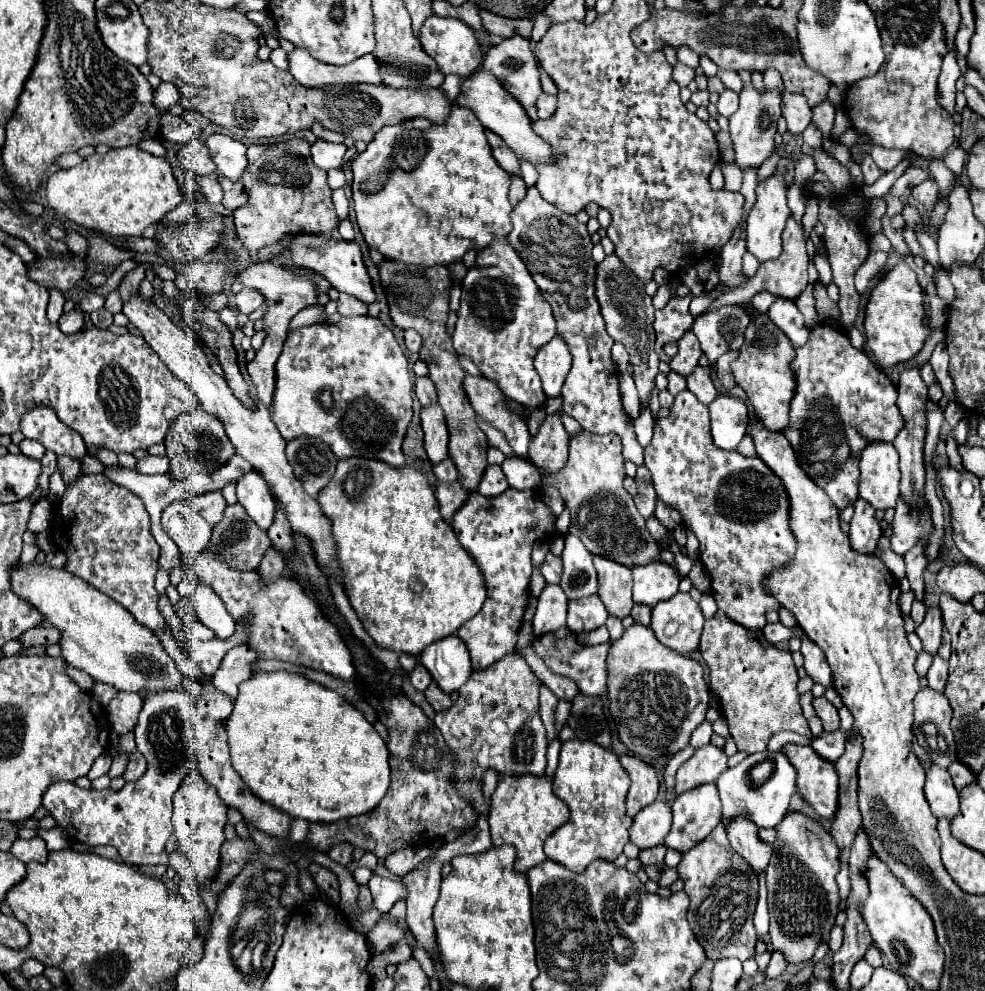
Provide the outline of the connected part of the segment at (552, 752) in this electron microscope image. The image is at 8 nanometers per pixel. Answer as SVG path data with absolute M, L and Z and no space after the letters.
M553 740L551 746L547 748L547 772L553 774L555 768L557 768L557 756L559 756L559 746L561 742L559 740Z

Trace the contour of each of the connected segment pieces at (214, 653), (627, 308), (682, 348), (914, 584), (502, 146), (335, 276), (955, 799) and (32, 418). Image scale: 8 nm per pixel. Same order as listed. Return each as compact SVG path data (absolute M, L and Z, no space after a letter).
M165 594L159 596L159 610L165 616L165 620L171 624L171 630L177 638L179 648L201 668L201 672L205 676L215 674L215 670L219 668L219 664L221 664L221 660L223 660L223 656L227 654L229 648L247 642L247 628L243 628L243 622L237 622L235 634L229 636L227 640L213 638L209 642L201 642L201 640L195 640L195 638L191 638L189 634L183 632L181 620L177 618L177 614L175 614L175 610L173 610L173 606L171 606L171 602Z
M611 254L601 264L597 264L597 276L595 276L595 296L601 306L601 316L605 318L607 332L613 340L625 344L629 352L629 362L633 366L633 380L639 390L641 402L649 402L649 392L655 388L655 376L659 358L653 348L655 344L655 332L653 332L653 318L655 308L651 302L651 296L645 294L645 284L623 266L623 262Z
M687 332L681 340L679 340L679 352L671 358L671 370L681 374L681 376L689 376L695 366L697 366L697 360L701 356L701 346L699 346L699 340L695 338L693 332Z
M915 544L915 548L911 548L911 552L907 552L905 564L907 564L907 578L911 582L911 588L915 592L915 598L923 600L923 570L929 564L927 556L925 556L925 548L927 544Z
M487 130L485 134L487 134L487 140L489 140L489 144L491 144L493 158L497 160L497 164L499 164L507 174L511 174L511 176L521 176L519 160L517 160L517 156L511 152L511 148L507 148L507 144L505 144L499 136L491 134L489 130Z
M297 234L291 240L291 244L289 244L289 252L291 252L291 260L293 260L295 266L307 268L307 270L311 270L311 272L327 278L337 292L345 292L349 296L355 296L357 300L361 300L365 304L375 302L375 292L373 292L373 286L371 286L367 268L363 264L359 244L355 240L345 242L345 240L333 240L331 238L331 240L327 240L321 246L303 246L301 244L301 236Z
M933 764L927 770L923 792L935 816L953 818L959 812L959 794L951 784L951 776L947 770Z
M37 406L29 410L21 420L21 432L25 434L25 438L39 440L57 456L67 454L79 462L87 456L81 436L69 426L63 426L49 406Z

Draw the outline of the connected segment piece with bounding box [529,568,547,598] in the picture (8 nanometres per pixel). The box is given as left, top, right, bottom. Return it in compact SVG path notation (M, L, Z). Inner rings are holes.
M535 568L535 570L533 570L533 578L531 578L531 584L529 584L529 590L531 590L531 596L535 596L535 598L537 598L537 596L541 594L541 590L545 588L545 584L547 584L547 582L543 580L541 572L539 572L537 568Z

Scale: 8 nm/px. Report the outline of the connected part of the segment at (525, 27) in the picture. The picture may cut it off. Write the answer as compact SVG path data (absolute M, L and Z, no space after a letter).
M481 12L481 20L483 20L483 28L489 32L489 34L495 34L495 36L501 36L501 38L513 38L513 36L523 36L523 38L529 38L531 34L531 28L533 28L533 20L511 20L511 18L501 18L501 16L495 16L495 14L489 14L489 12Z

